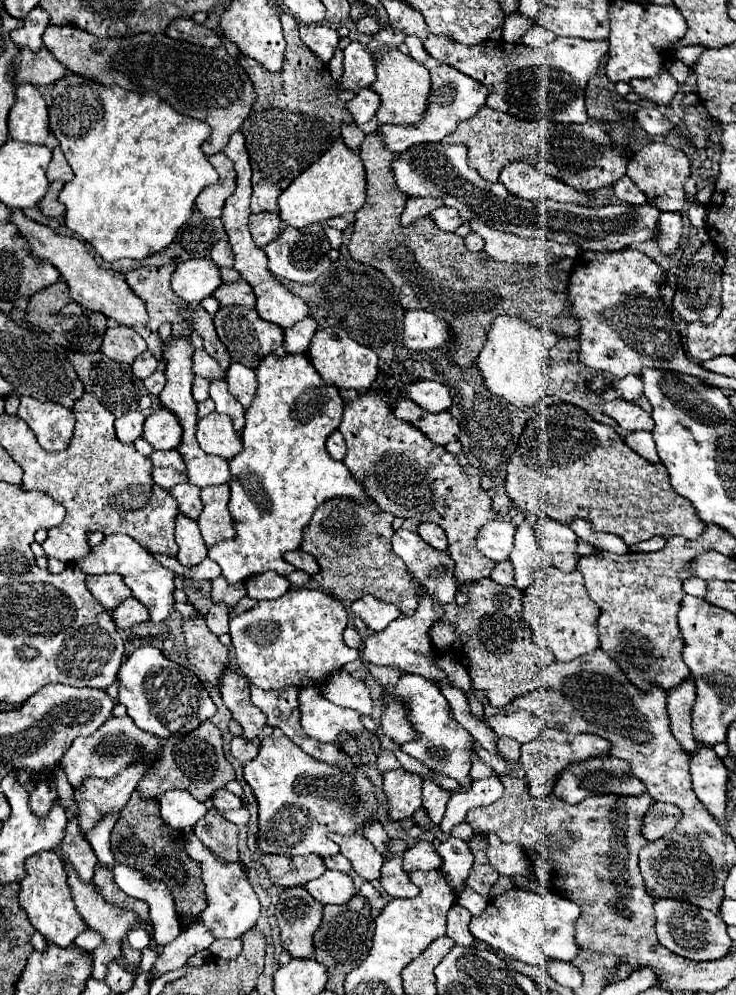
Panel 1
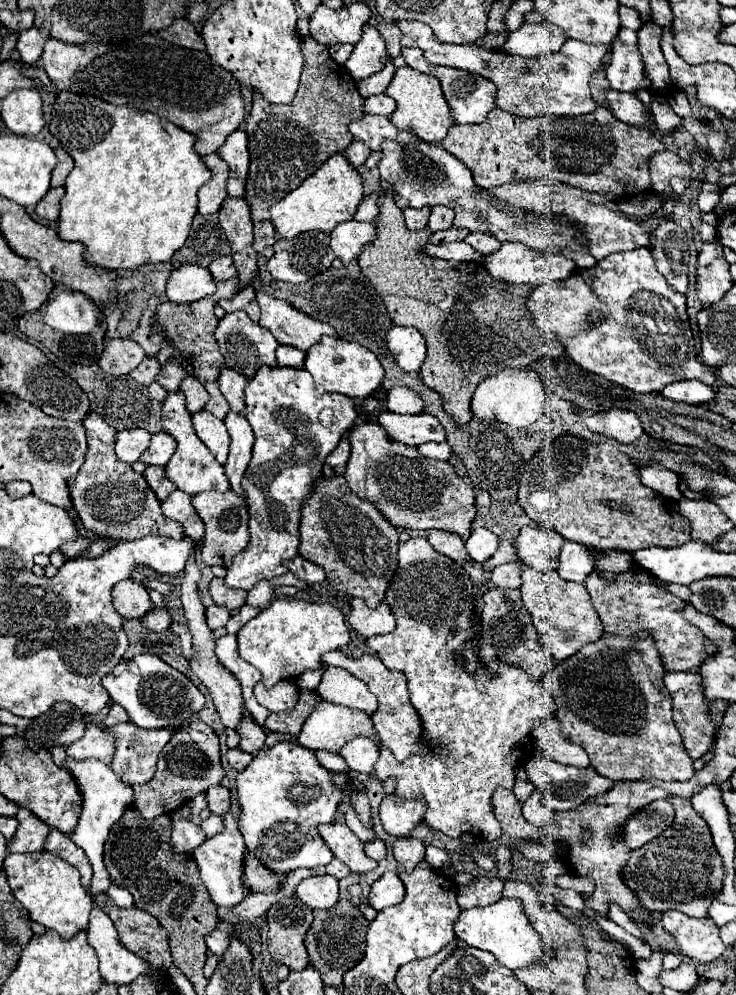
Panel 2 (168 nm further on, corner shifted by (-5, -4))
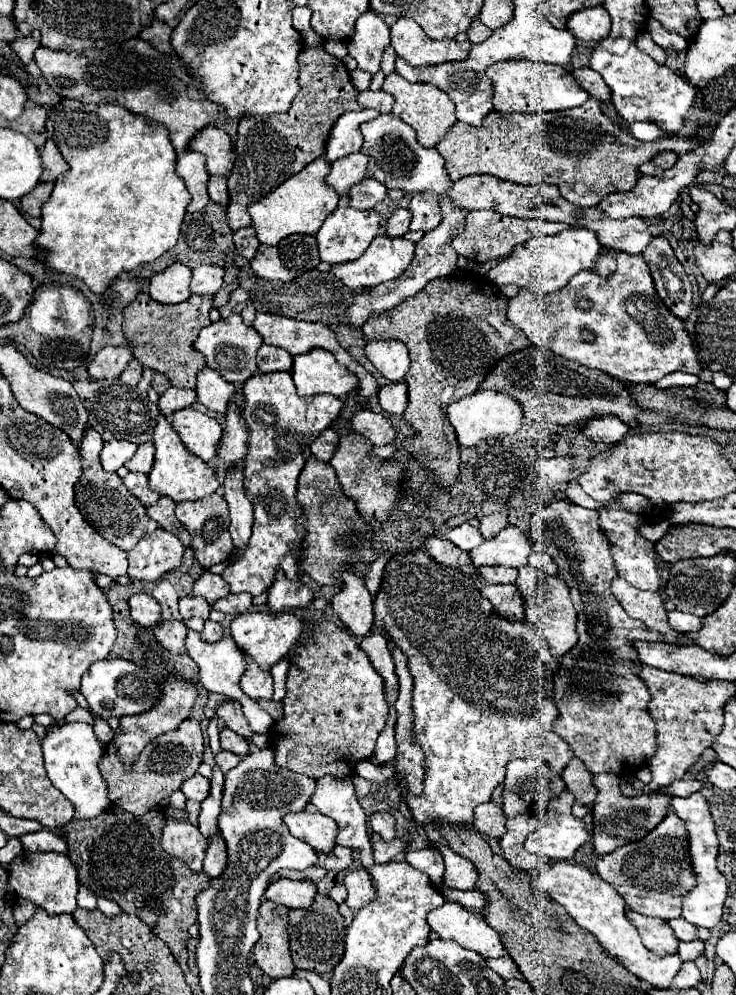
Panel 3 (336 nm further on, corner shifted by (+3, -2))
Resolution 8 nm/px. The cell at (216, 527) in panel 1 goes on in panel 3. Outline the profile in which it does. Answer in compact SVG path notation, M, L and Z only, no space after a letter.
M210 494L200 500L190 500L190 502L178 502L176 504L176 518L186 526L186 530L192 536L192 548L194 548L194 558L200 562L200 566L210 568L214 564L220 564L230 558L232 554L232 538L228 532L230 518L228 518L228 504L222 498L222 494Z

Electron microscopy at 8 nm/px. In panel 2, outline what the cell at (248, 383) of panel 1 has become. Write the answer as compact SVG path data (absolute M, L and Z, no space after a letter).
M222 368L220 376L218 376L218 386L220 392L224 394L224 398L230 404L232 412L242 412L244 410L244 388L248 384L248 378L238 376L238 372L230 370L230 368Z

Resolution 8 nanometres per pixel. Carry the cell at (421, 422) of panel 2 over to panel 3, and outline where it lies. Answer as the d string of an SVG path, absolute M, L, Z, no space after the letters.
M360 410L352 418L352 432L364 434L374 446L392 444L396 440L396 428L388 416L372 410Z

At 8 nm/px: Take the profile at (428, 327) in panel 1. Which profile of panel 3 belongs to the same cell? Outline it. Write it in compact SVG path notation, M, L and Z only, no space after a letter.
M370 340L366 356L392 382L404 380L410 366L408 348L400 340Z

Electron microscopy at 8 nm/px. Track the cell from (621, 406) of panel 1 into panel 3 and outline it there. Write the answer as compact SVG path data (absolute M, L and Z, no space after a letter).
M596 416L588 420L580 432L596 444L616 444L628 434L628 426L618 416Z

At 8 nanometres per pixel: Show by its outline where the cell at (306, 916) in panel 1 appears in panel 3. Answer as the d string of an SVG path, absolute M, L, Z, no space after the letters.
M266 900L258 910L260 940L254 946L254 960L270 978L284 978L294 974L294 962L288 944L288 908Z

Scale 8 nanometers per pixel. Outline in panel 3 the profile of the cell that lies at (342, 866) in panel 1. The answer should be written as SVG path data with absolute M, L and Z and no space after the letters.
M338 848L336 854L318 854L318 866L332 870L332 872L342 872L348 870L354 862L354 850L352 848Z

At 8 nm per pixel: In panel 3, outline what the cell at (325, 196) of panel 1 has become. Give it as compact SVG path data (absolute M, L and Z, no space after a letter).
M322 156L316 162L310 162L310 166L298 172L296 176L288 178L282 186L278 186L278 190L268 194L264 200L248 208L256 226L256 236L262 244L272 246L290 234L316 234L320 230L324 220L338 208L340 202L336 190L332 190L332 186L326 184L330 168L332 164Z

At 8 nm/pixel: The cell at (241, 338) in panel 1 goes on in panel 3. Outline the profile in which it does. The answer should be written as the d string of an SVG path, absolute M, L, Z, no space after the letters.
M232 314L230 318L222 318L218 322L212 322L204 330L200 330L200 336L194 344L196 344L196 350L206 356L208 366L218 370L232 384L242 384L254 372L258 372L256 350L262 346L262 336L254 328L244 326L240 314Z

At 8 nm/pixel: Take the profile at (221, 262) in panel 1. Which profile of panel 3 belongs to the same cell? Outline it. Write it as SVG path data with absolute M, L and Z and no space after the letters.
M200 264L192 270L192 292L214 296L224 282L224 268L218 264Z

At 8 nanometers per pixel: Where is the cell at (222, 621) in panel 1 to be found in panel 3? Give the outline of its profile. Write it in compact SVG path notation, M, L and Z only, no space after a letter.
M188 596L188 598L180 600L180 614L182 614L184 620L188 620L192 616L200 616L200 618L208 620L210 604L200 596Z

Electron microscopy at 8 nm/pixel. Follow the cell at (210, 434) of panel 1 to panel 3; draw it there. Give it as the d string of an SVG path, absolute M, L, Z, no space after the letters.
M184 408L172 416L172 426L192 454L200 456L204 462L214 462L218 458L222 440L222 426L218 420L194 408Z

